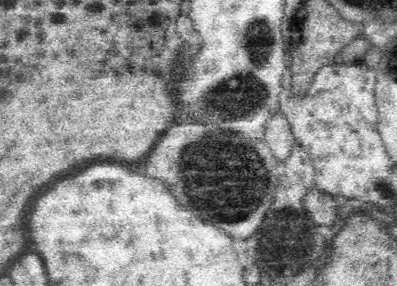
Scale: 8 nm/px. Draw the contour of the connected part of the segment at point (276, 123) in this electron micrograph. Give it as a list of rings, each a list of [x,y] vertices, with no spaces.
[[[282,111],[273,114],[271,120],[267,122],[263,141],[271,149],[275,160],[279,162],[280,166],[291,156],[295,140]]]

